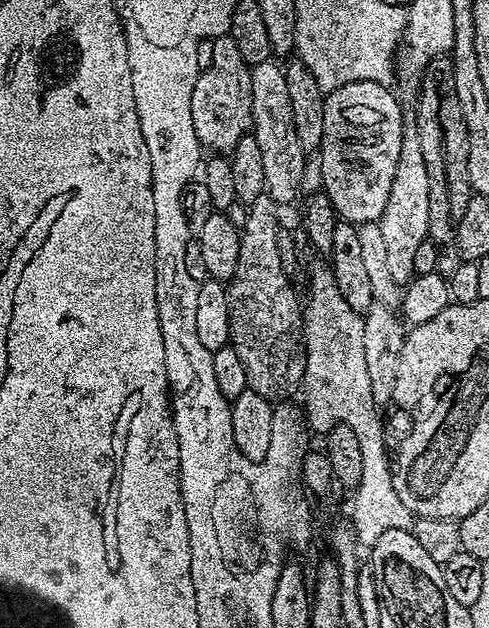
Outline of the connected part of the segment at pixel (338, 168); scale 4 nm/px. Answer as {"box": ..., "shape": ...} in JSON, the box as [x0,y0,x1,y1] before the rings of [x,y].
{"box":[322,82,396,226],"shape":[[[352,82],[326,97],[322,140],[322,188],[339,218],[355,226],[381,219],[396,179],[396,97],[380,82]]]}

